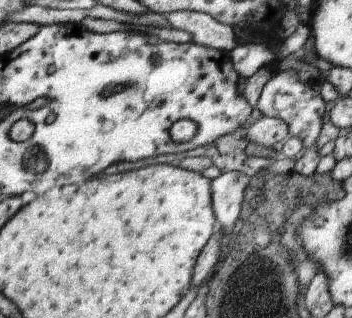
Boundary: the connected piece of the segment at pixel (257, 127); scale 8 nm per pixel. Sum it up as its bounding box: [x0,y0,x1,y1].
[244,117,289,147]

